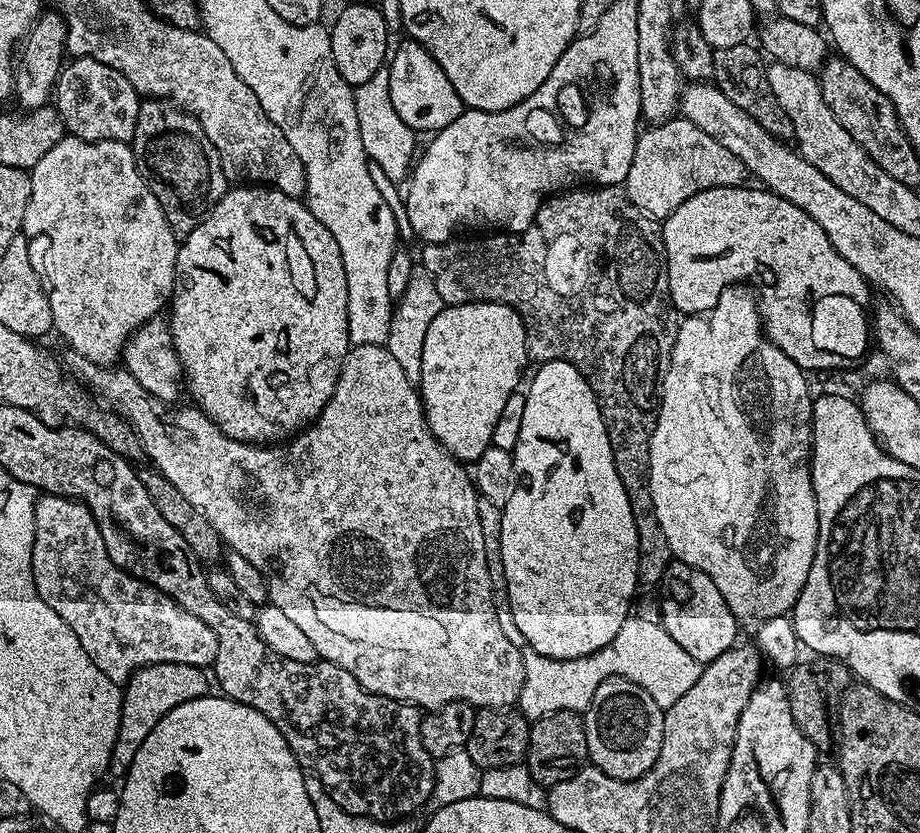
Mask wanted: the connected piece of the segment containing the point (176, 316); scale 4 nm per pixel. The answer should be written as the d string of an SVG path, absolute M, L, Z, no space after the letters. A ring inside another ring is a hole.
M236 186L225 192L203 222L190 235L183 237L176 249L176 281L172 287L170 312L171 308L172 337L180 359L182 376L186 381L187 395L188 392L192 395L191 403L207 414L220 427L222 434L243 444L272 446L287 441L309 427L322 414L326 402L330 402L350 347L346 266L342 266L342 254L330 230L326 230L326 226L314 218L307 203L301 202L297 197L287 196L276 188L267 186Z

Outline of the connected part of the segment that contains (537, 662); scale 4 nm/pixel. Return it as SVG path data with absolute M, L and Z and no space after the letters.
M633 615L622 630L614 634L614 638L602 650L577 660L555 660L542 654L528 650L524 652L524 685L518 701L519 711L528 717L529 721L540 720L547 712L579 712L583 713L594 698L594 690L606 682L611 676L621 676L646 690L658 706L667 710L698 682L702 665L655 619L643 620Z

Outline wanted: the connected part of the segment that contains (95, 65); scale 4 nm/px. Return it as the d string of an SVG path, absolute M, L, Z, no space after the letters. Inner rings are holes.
M77 56L61 67L54 89L54 107L69 133L83 140L131 141L136 135L141 97L118 70L92 56Z

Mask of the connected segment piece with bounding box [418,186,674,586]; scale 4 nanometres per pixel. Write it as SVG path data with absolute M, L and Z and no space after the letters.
M580 186L575 190L565 190L553 194L545 200L538 210L534 222L524 232L515 234L480 234L477 240L459 240L453 238L444 244L424 244L418 260L423 271L434 282L438 294L442 294L445 305L450 304L509 304L516 309L522 318L526 330L528 355L533 361L565 360L570 362L588 380L590 390L594 390L594 398L600 407L604 425L610 438L610 446L614 454L614 466L618 470L618 478L622 478L622 486L626 490L626 498L630 498L630 510L634 514L634 522L638 530L640 557L638 558L639 583L659 585L666 570L674 562L670 542L666 542L666 534L662 534L662 526L658 526L658 518L654 514L654 502L650 494L650 442L658 422L660 413L660 389L656 384L656 368L660 368L660 356L664 356L664 332L660 332L660 308L664 308L664 292L668 288L668 262L664 259L664 237L662 228L651 216L646 215L634 202L630 202L627 192L620 186Z

